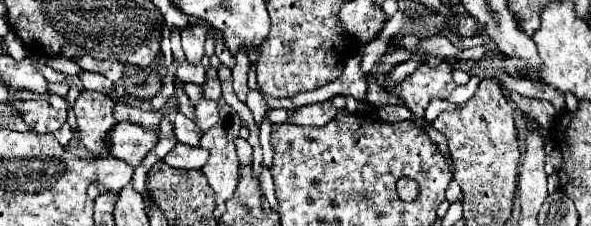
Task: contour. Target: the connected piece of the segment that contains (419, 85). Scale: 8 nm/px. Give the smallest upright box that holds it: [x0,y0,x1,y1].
[384,63,456,117]

